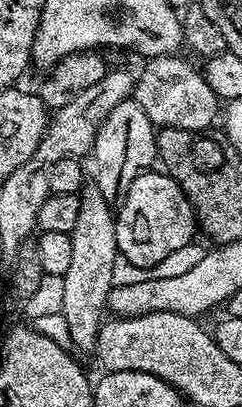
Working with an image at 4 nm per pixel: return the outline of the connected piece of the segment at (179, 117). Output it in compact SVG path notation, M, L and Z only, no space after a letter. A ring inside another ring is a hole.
M181 55L151 57L135 77L135 100L139 107L151 119L155 127L166 129L186 129L192 133L201 133L219 117L219 98L207 83L204 72L197 70ZM218 105L218 109L217 109Z

